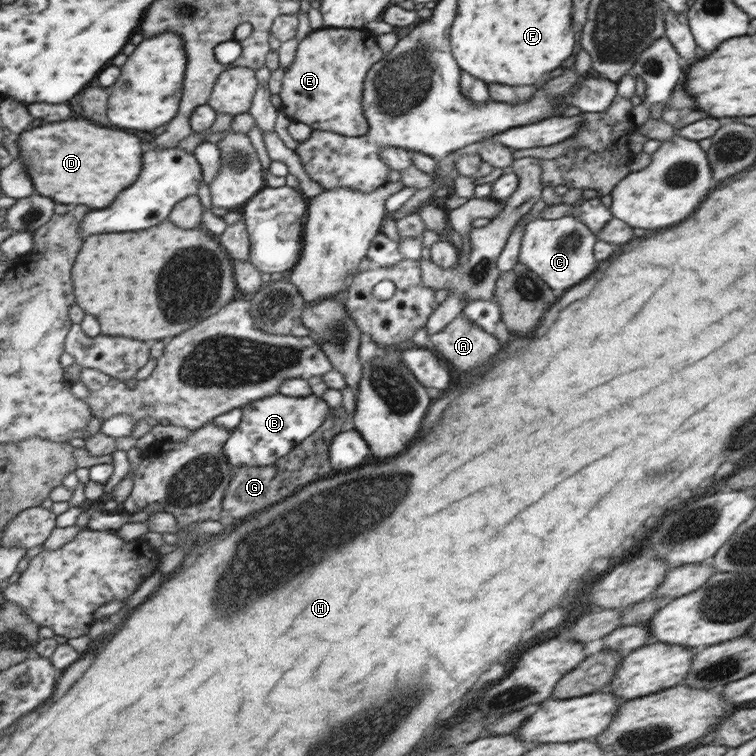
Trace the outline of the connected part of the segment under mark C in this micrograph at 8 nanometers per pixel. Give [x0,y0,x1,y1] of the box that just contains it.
[517,216,597,296]

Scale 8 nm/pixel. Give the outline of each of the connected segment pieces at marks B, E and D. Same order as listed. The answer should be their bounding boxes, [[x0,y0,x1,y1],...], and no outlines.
[[222,393,330,466],[277,27,383,136],[15,120,141,208]]

